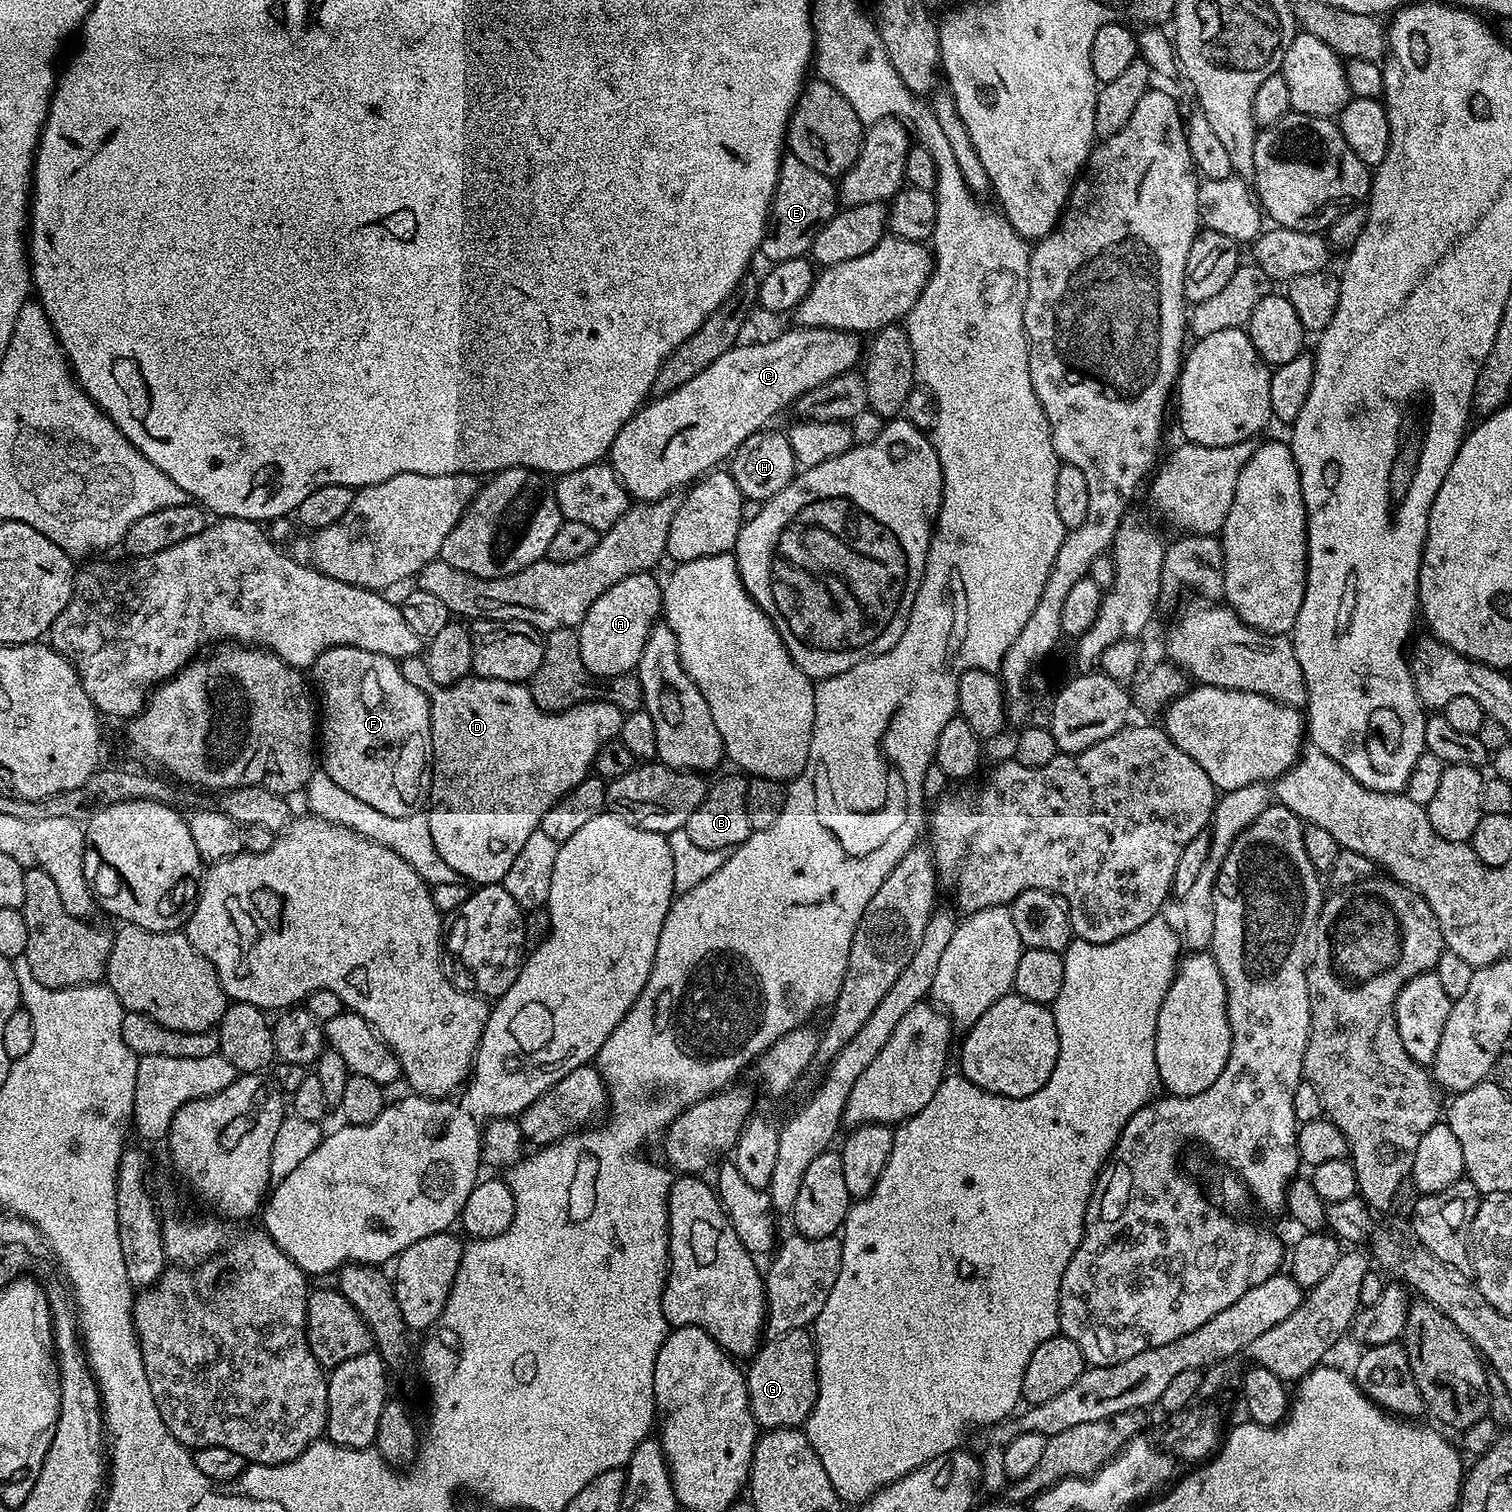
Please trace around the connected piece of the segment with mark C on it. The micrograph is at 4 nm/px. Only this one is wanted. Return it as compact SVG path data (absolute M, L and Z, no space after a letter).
M792 326L789 332L761 344L737 343L722 358L710 362L702 374L690 378L686 386L649 399L640 407L614 438L611 468L633 501L673 495L723 465L720 463L750 434L771 425L772 416L783 408L791 409L799 396L838 374L853 371L862 360L860 340L859 335L833 328Z

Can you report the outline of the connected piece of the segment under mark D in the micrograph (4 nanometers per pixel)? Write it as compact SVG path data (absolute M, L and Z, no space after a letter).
M469 678L459 680L456 684L447 685L444 693L435 696L432 702L432 791L430 793L431 807L427 809L430 822L430 838L434 838L434 846L438 846L438 854L446 861L446 866L454 870L465 881L473 885L499 884L503 881L506 870L518 858L518 850L526 843L526 838L539 829L542 818L558 798L562 798L578 782L582 782L593 771L598 750L607 740L619 737L620 727L624 721L625 713L619 708L610 706L601 700L589 700L586 704L573 704L565 712L544 712L536 705L531 691L523 683L502 682L501 680L481 680Z

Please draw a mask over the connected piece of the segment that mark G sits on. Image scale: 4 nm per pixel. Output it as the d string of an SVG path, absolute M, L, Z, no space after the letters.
M795 1328L769 1339L761 1343L747 1364L748 1401L757 1425L764 1430L807 1425L816 1401L816 1342L813 1333Z

